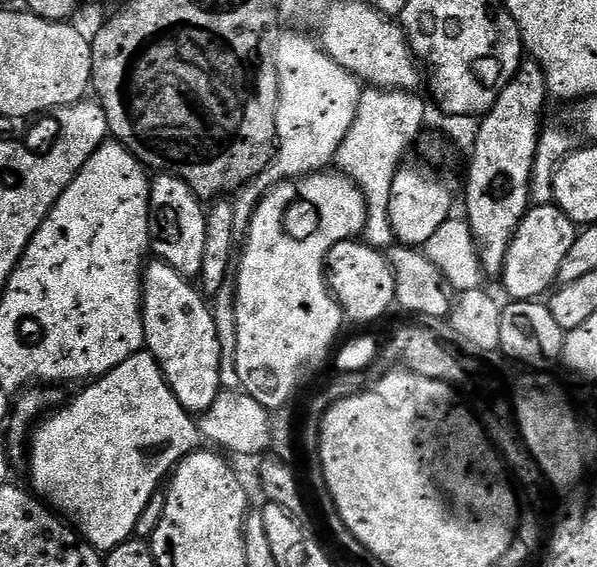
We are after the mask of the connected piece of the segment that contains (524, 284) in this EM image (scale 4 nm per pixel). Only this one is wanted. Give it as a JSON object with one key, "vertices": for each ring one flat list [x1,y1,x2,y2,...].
{"vertices":[[531,205,524,220,520,220,520,228,516,228,516,236,512,236,512,244,508,244,504,268,500,275,500,282,506,285,509,297,519,302,541,299,541,294,555,285,560,264,564,264,568,248,576,244,578,232,579,227,559,206]]}

